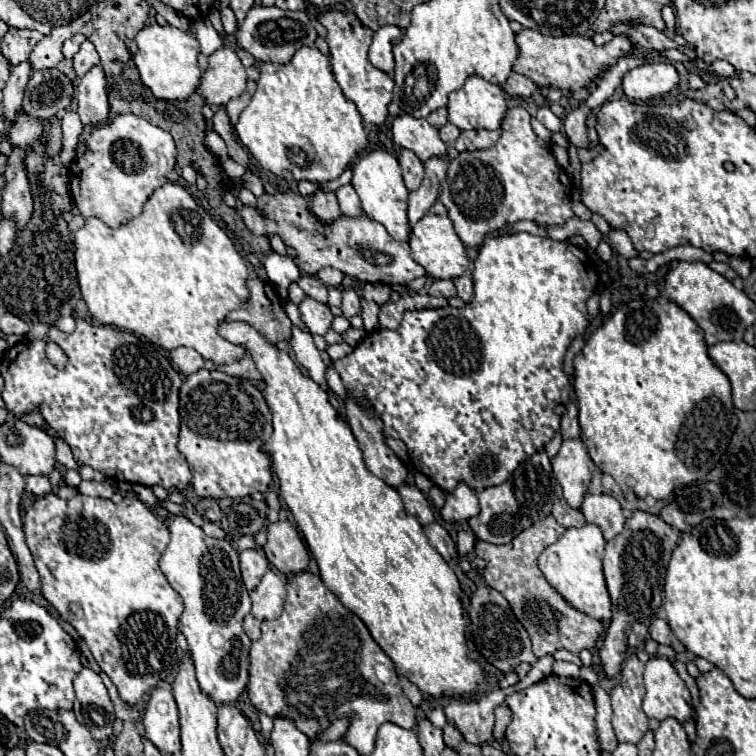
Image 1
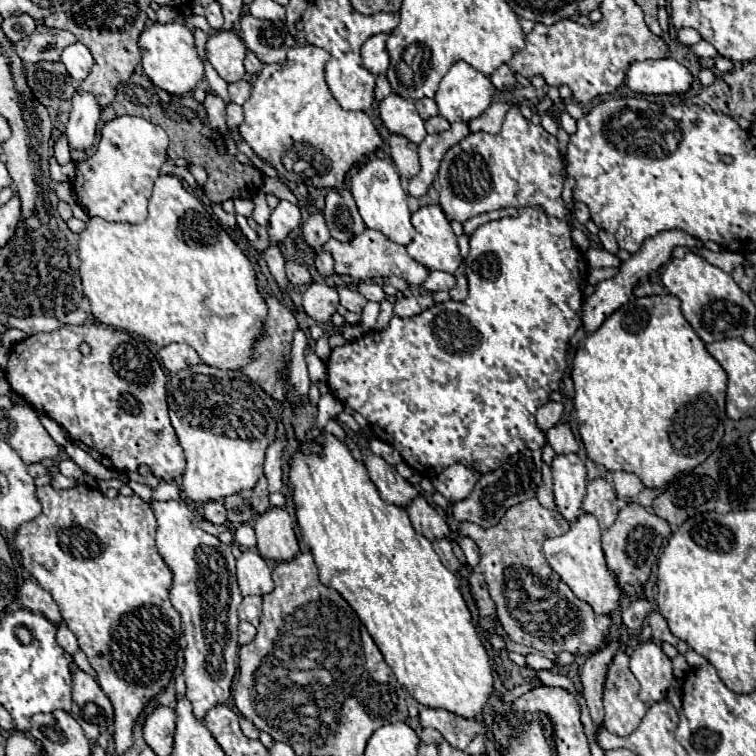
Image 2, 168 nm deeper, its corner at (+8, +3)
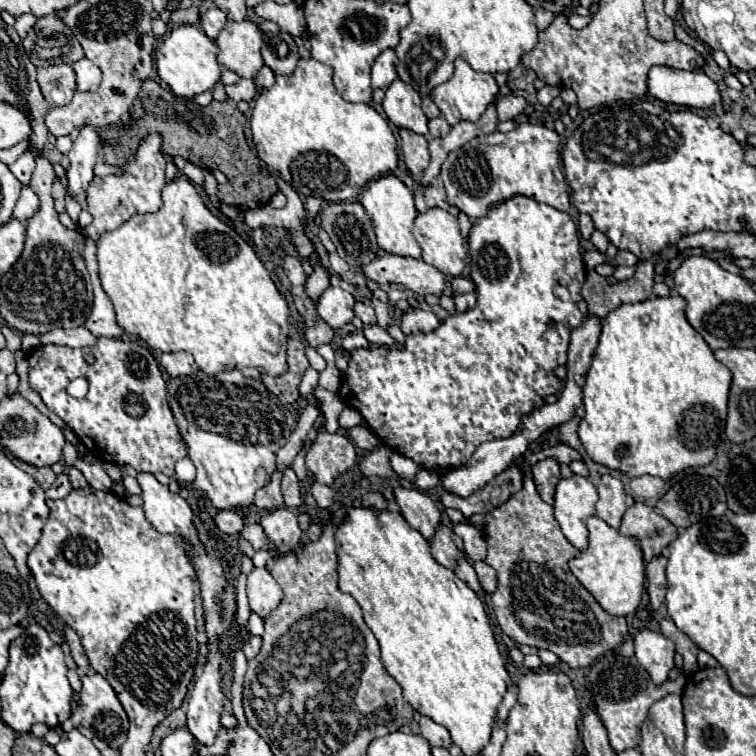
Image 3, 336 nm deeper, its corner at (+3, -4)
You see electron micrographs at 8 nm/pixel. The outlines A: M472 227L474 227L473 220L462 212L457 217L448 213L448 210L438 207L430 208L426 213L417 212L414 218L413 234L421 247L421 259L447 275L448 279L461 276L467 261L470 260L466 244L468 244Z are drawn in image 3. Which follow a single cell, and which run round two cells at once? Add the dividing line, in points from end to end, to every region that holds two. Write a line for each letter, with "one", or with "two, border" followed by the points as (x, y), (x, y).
A: two, border (457, 217), (460, 235), (465, 244)

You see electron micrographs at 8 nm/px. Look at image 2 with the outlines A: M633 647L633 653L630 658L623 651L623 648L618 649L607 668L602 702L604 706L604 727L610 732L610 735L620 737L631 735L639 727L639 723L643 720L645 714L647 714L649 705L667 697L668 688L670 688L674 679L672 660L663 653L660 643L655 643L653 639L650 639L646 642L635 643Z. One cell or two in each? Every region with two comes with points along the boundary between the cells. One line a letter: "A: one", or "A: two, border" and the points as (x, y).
A: two, border (630, 658), (629, 668), (639, 685), (638, 695), (648, 705)

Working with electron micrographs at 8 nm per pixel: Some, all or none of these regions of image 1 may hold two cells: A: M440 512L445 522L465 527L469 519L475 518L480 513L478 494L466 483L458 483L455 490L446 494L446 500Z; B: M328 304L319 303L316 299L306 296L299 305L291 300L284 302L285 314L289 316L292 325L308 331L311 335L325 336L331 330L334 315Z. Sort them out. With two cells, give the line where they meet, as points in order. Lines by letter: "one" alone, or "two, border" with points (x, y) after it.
A: one
B: two, border (298, 305), (297, 310), (300, 320), (308, 330)

